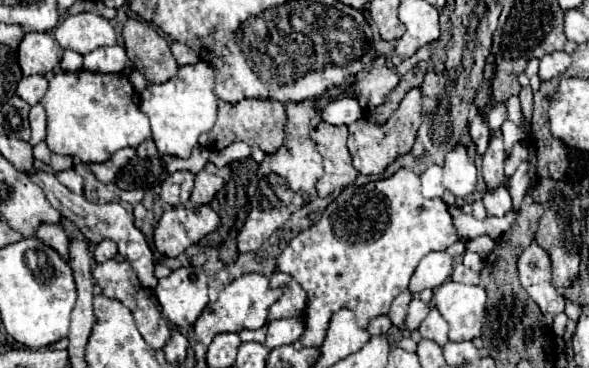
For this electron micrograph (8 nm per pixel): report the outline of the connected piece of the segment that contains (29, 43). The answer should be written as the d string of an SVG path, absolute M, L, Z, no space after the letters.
M31 32L19 44L19 66L23 76L49 76L59 64L59 48L51 34Z

